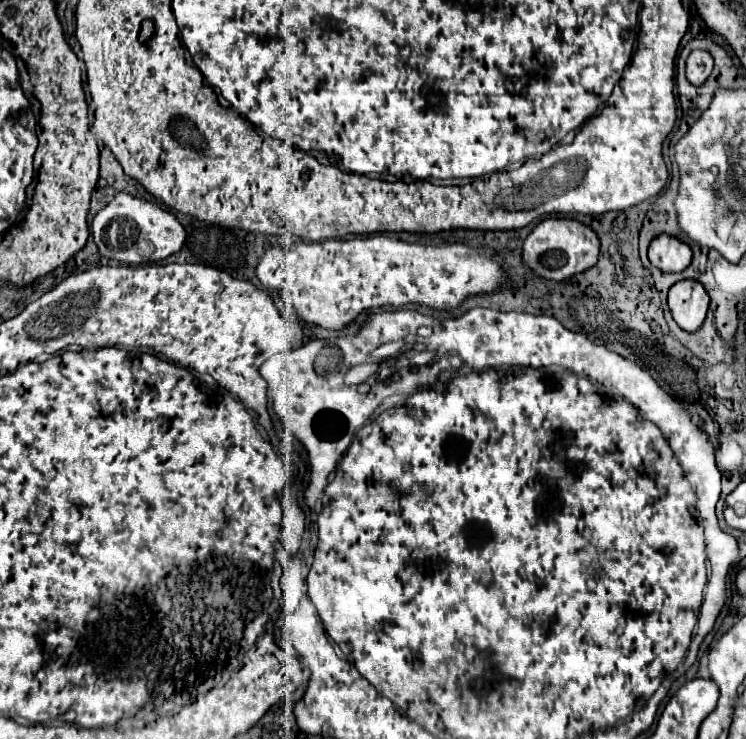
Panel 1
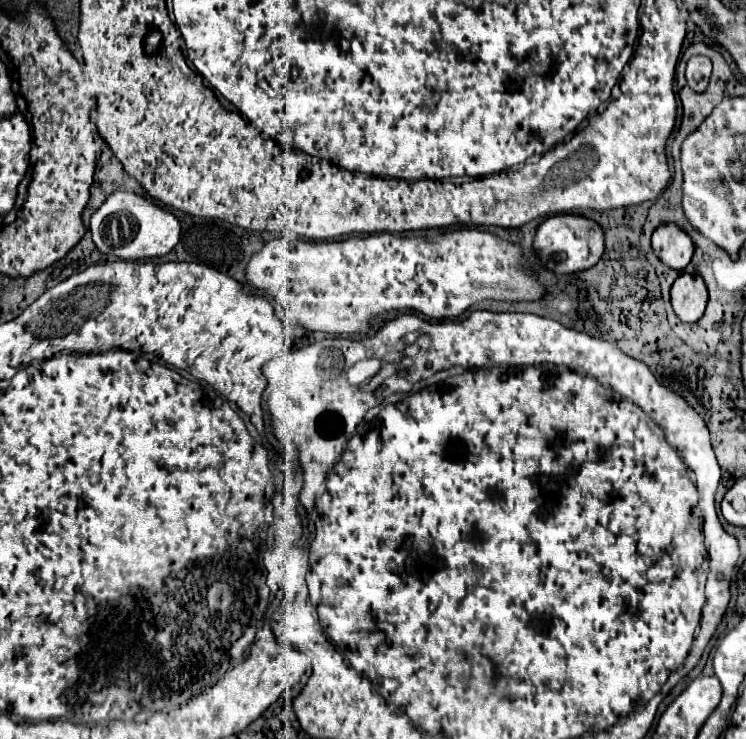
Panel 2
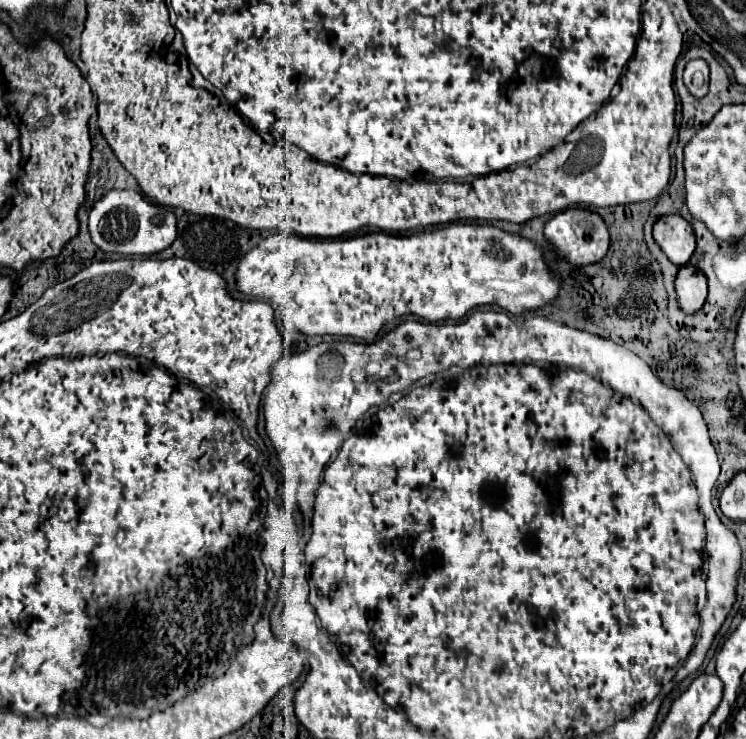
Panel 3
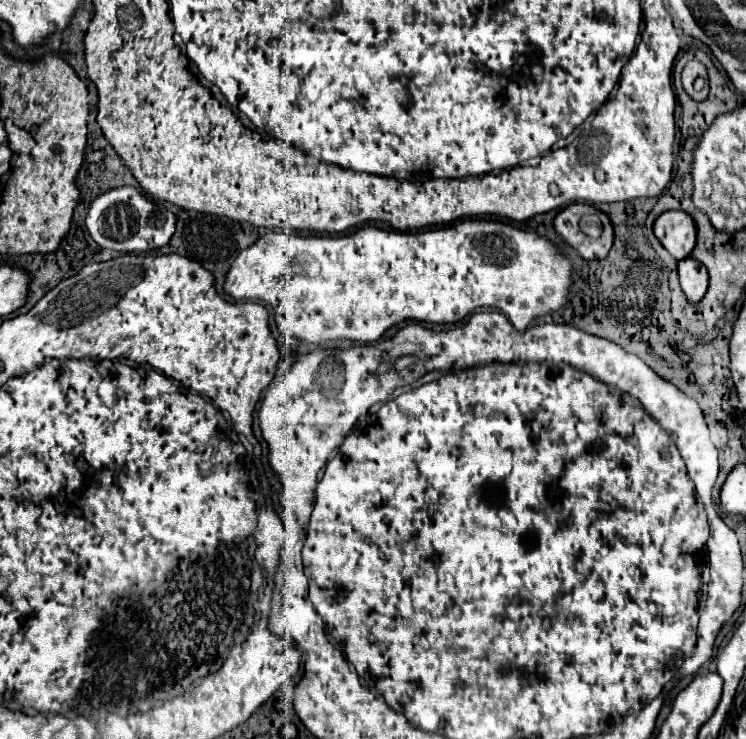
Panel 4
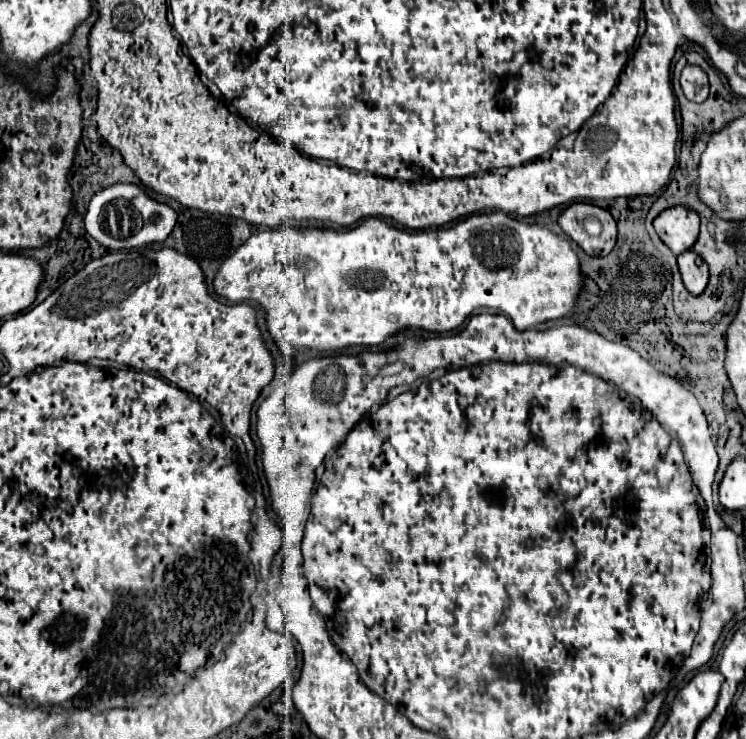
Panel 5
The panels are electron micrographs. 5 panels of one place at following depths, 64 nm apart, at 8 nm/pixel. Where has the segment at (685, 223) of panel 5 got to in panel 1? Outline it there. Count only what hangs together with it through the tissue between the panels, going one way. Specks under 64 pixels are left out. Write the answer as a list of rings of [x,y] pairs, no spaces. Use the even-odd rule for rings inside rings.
[[[662,234],[650,244],[648,258],[652,266],[656,266],[658,270],[672,274],[672,272],[682,272],[690,266],[692,250],[688,244]]]

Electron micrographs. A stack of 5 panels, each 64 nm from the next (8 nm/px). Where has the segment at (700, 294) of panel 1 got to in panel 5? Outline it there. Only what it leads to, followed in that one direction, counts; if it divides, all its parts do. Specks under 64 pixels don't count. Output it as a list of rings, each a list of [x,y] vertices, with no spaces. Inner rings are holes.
[[[688,250],[688,252],[678,256],[678,268],[680,268],[682,282],[684,282],[686,290],[692,296],[700,296],[706,290],[706,284],[708,284],[706,262],[694,250]]]

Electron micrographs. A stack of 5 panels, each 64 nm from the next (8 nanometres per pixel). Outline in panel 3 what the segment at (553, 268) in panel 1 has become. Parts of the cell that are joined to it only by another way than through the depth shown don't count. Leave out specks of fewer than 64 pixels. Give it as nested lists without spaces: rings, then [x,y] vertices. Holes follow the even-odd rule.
[[[576,208],[558,212],[556,216],[552,216],[544,226],[544,238],[552,242],[556,256],[570,262],[572,266],[588,266],[588,264],[600,262],[606,256],[610,246],[610,236],[602,218],[594,212],[576,210]]]

